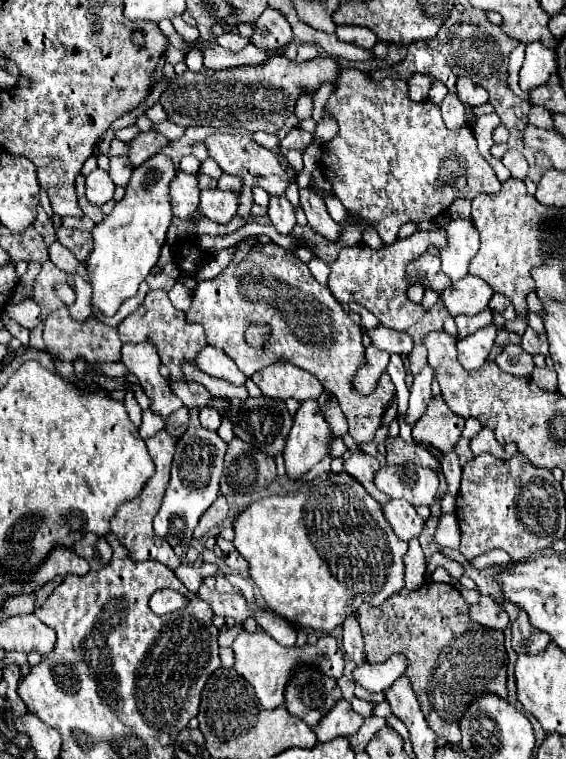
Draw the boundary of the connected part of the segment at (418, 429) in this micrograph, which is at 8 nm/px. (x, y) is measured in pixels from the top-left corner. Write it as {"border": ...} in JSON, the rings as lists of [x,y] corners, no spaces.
{"border":[[[442,396],[430,400],[428,410],[412,428],[414,442],[426,448],[434,448],[442,454],[440,462],[442,462],[442,472],[448,482],[450,496],[456,496],[460,478],[462,478],[462,466],[456,454],[456,442],[460,440],[462,430],[464,430],[464,418],[456,416],[444,404]]]}

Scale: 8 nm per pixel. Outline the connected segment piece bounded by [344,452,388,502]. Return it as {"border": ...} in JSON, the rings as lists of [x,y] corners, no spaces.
{"border":[[[352,452],[350,458],[344,462],[346,474],[354,476],[354,480],[358,480],[368,490],[368,494],[372,494],[372,498],[376,498],[376,502],[382,502],[382,500],[386,502],[388,496],[384,492],[380,492],[372,482],[374,470],[378,470],[378,468],[380,468],[380,462],[366,452]]]}

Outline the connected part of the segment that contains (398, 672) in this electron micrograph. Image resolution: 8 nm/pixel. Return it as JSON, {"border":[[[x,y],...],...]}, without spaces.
{"border":[[[392,656],[382,664],[360,664],[354,668],[354,682],[370,692],[386,692],[406,670],[406,658]]]}

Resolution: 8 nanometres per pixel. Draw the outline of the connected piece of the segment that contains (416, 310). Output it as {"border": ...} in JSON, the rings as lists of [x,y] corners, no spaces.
{"border":[[[416,230],[412,236],[404,240],[396,240],[392,246],[384,246],[382,250],[374,250],[370,246],[354,246],[342,248],[336,262],[330,266],[328,288],[332,296],[340,304],[360,302],[380,320],[382,326],[394,330],[408,330],[416,324],[424,310],[420,304],[414,304],[406,298],[408,282],[404,278],[404,268],[412,258],[418,258],[426,252],[428,246],[446,246],[444,230]]]}

